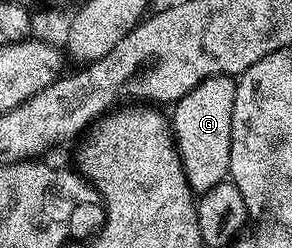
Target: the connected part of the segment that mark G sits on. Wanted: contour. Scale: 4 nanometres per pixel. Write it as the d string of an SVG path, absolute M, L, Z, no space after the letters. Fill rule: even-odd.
M213 75L176 100L171 114L171 130L185 177L194 193L205 192L226 182L231 161L231 109L235 109L237 79Z

